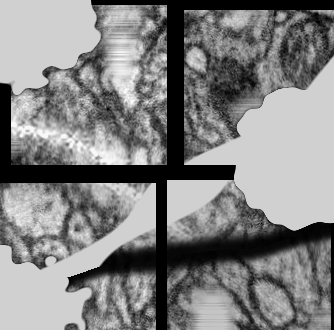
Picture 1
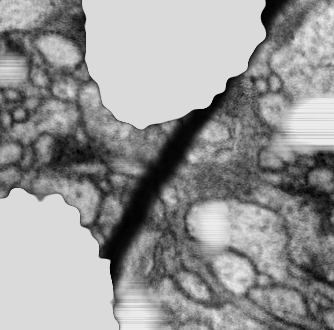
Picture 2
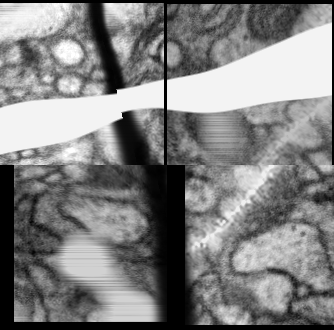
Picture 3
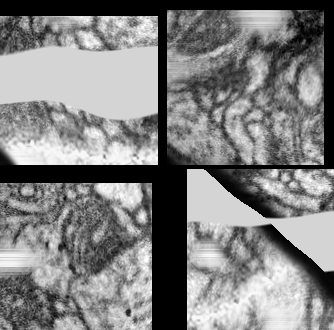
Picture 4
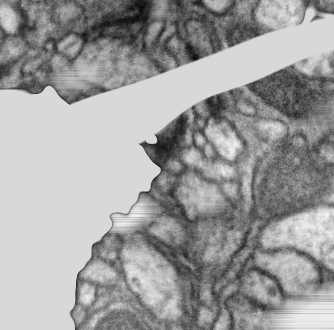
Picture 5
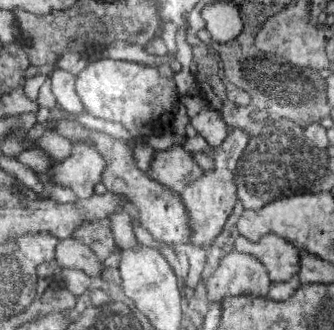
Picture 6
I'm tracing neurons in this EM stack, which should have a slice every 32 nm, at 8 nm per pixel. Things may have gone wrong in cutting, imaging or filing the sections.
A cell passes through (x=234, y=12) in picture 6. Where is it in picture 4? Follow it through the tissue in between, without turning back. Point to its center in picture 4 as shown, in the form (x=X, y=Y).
(x=310, y=85)

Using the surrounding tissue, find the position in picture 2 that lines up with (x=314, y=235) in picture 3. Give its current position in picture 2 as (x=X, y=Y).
(x=281, y=225)

